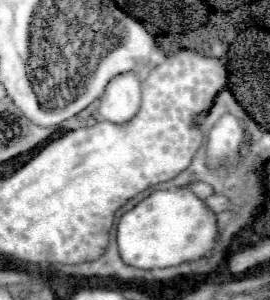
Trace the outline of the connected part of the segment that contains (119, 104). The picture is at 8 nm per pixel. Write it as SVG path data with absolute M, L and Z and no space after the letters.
M125 72L115 76L101 100L99 100L99 116L103 120L123 124L129 122L141 106L141 82L135 72Z

